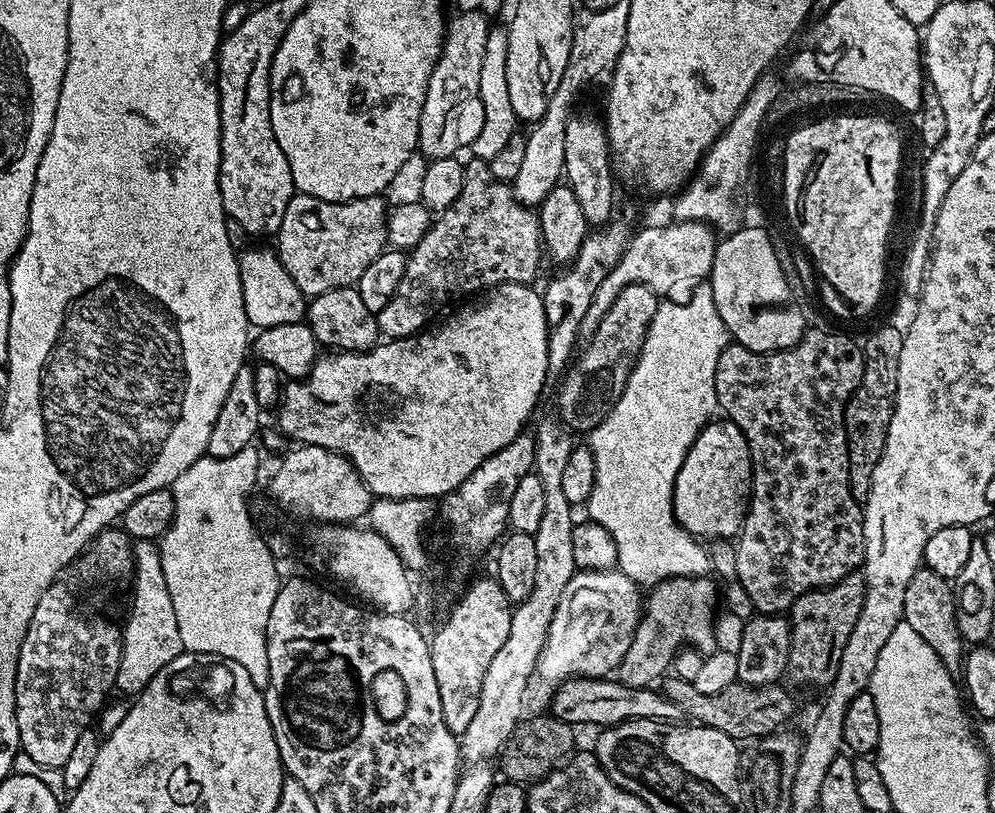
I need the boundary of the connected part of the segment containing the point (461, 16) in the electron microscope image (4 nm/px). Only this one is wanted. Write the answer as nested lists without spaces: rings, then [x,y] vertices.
[[[460,10],[455,13],[457,16],[447,21],[446,35],[444,38],[444,49],[438,58],[438,62],[434,66],[434,70],[430,74],[430,82],[426,86],[426,102],[422,102],[422,118],[420,119],[420,143],[418,145],[419,155],[424,155],[425,161],[437,160],[438,158],[446,158],[447,156],[456,156],[459,153],[459,148],[467,149],[478,138],[478,134],[482,131],[483,124],[483,108],[482,98],[479,97],[479,79],[481,77],[482,60],[486,55],[487,36],[490,29],[489,17],[482,12],[475,10]]]

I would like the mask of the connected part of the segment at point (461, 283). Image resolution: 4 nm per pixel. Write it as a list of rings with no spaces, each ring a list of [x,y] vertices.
[[[475,158],[469,161],[464,164],[462,191],[458,198],[454,198],[452,205],[431,221],[425,236],[407,253],[406,274],[402,274],[394,298],[390,298],[384,309],[376,313],[381,337],[400,340],[404,336],[414,336],[427,329],[435,321],[432,319],[459,296],[468,296],[471,292],[480,294],[500,284],[531,285],[532,279],[539,274],[540,259],[543,261],[546,256],[539,215],[529,205],[517,202],[511,187],[491,173],[489,161]]]

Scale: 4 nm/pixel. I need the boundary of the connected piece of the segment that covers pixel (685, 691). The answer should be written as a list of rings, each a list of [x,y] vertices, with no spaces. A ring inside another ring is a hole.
[[[677,678],[665,679],[662,691],[674,706],[678,706],[681,713],[689,721],[697,725],[722,730],[722,734],[730,734],[738,742],[755,741],[757,738],[770,736],[774,732],[781,731],[784,724],[796,712],[796,700],[783,687],[783,683],[767,684],[761,688],[752,688],[748,684],[739,682],[726,686],[719,694],[701,694],[694,687],[691,680]]]

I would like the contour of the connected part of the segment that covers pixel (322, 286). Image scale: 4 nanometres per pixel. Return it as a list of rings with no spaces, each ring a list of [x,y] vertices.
[[[303,194],[292,197],[290,206],[286,206],[286,215],[282,217],[282,226],[274,237],[274,251],[305,298],[321,296],[326,294],[326,290],[355,286],[366,271],[366,266],[370,266],[374,258],[386,251],[389,247],[387,220],[390,208],[388,204],[384,205],[384,199],[383,195],[358,196],[355,200],[330,202]]]

